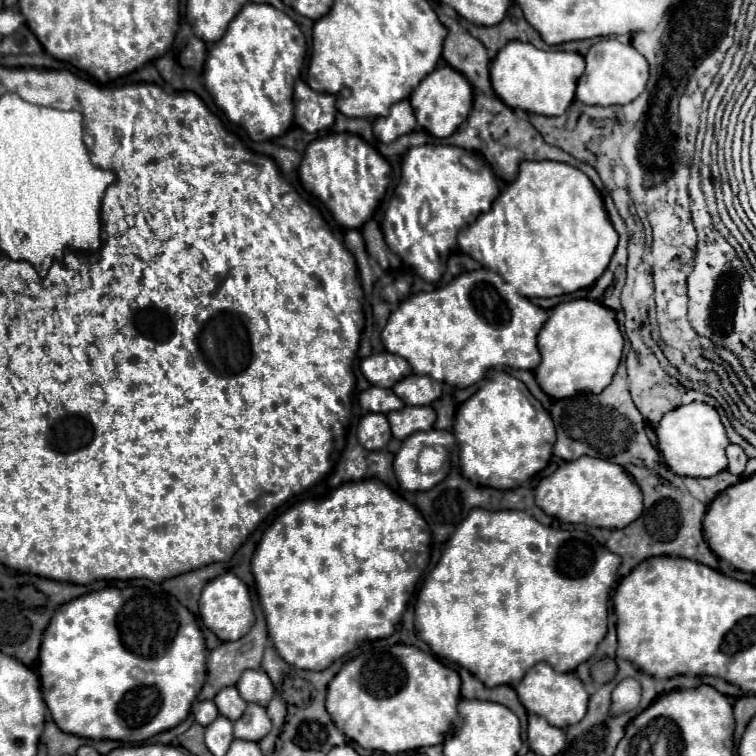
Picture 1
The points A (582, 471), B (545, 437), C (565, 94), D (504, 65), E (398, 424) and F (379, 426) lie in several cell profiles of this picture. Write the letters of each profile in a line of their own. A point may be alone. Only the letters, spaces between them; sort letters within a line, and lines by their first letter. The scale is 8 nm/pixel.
A
B
C D
E
F

